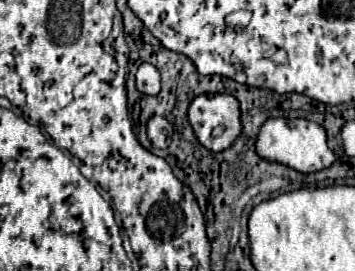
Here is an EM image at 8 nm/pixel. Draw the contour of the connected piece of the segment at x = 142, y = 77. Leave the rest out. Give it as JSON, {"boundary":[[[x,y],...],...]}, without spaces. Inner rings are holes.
{"boundary":[[[142,63],[136,71],[136,89],[144,95],[158,95],[160,91],[160,73],[154,65]]]}

